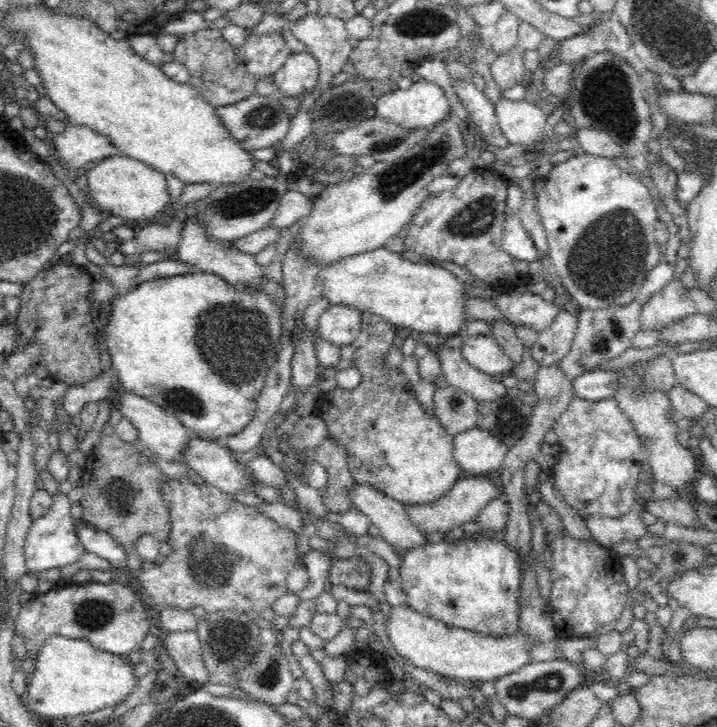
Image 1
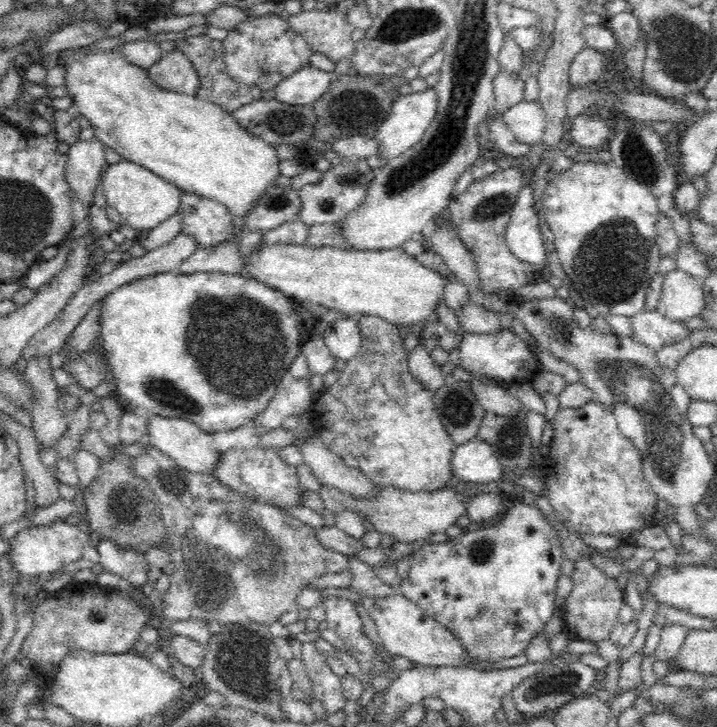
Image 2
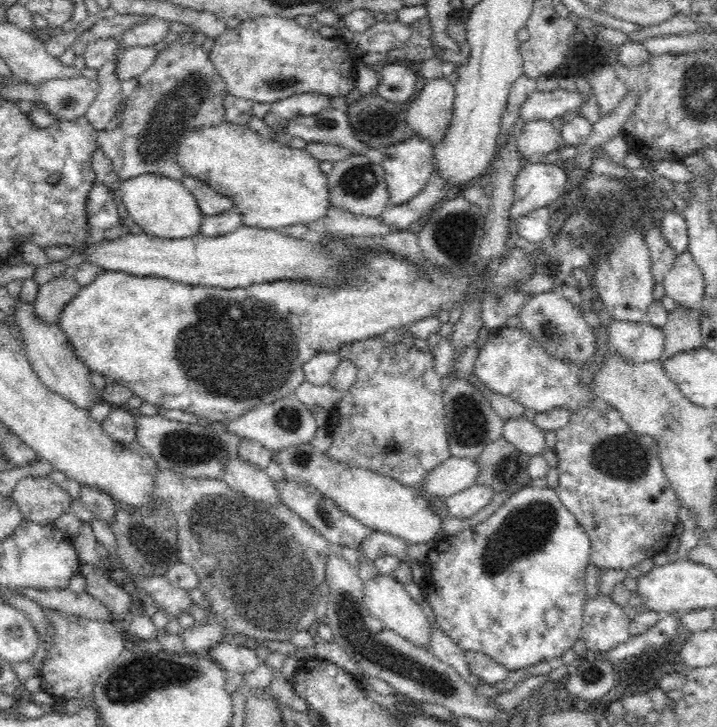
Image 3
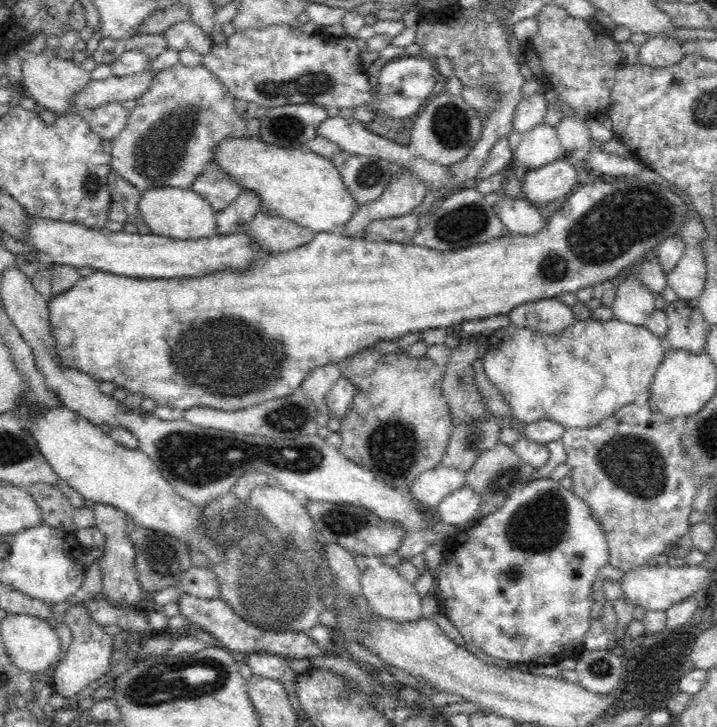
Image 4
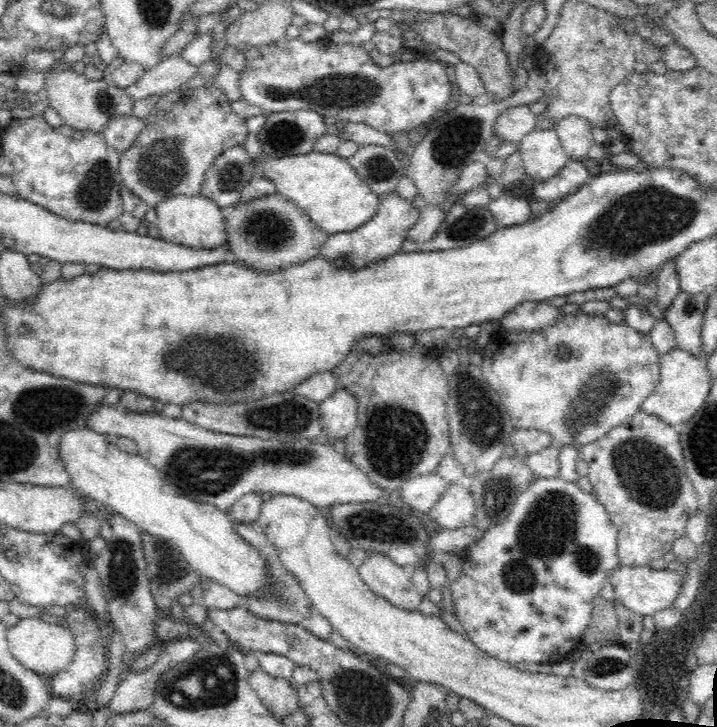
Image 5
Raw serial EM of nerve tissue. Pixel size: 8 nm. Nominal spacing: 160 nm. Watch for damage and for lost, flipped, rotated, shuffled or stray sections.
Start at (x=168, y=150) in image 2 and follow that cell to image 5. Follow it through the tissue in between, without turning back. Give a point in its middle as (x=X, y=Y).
(x=327, y=188)

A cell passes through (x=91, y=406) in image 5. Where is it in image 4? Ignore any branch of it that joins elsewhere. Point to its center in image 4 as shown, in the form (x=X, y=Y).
(x=4, y=441)

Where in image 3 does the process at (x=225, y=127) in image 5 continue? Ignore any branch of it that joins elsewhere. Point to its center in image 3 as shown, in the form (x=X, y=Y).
(x=181, y=91)

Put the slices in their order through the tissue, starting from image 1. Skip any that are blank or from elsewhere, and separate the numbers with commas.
1, 2, 3, 4, 5

